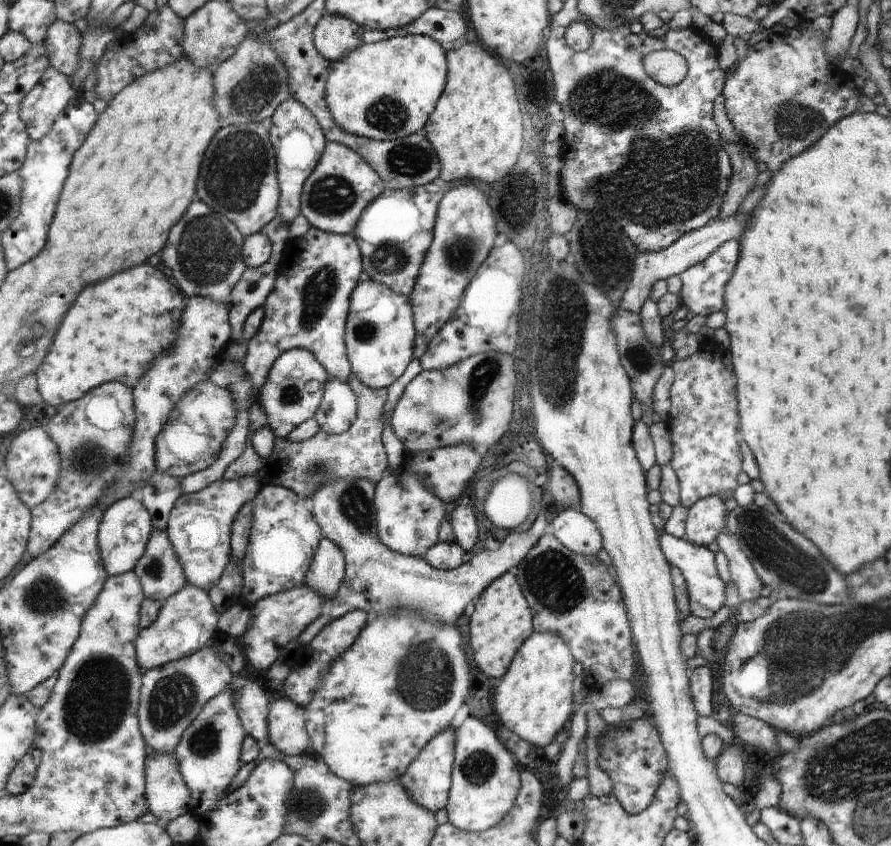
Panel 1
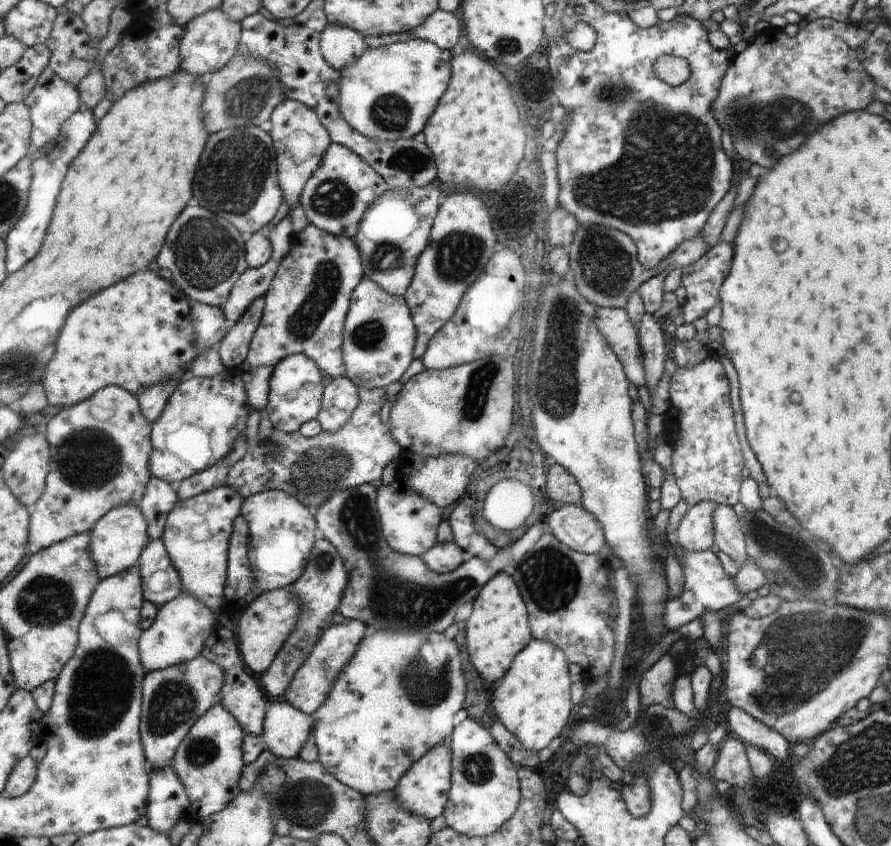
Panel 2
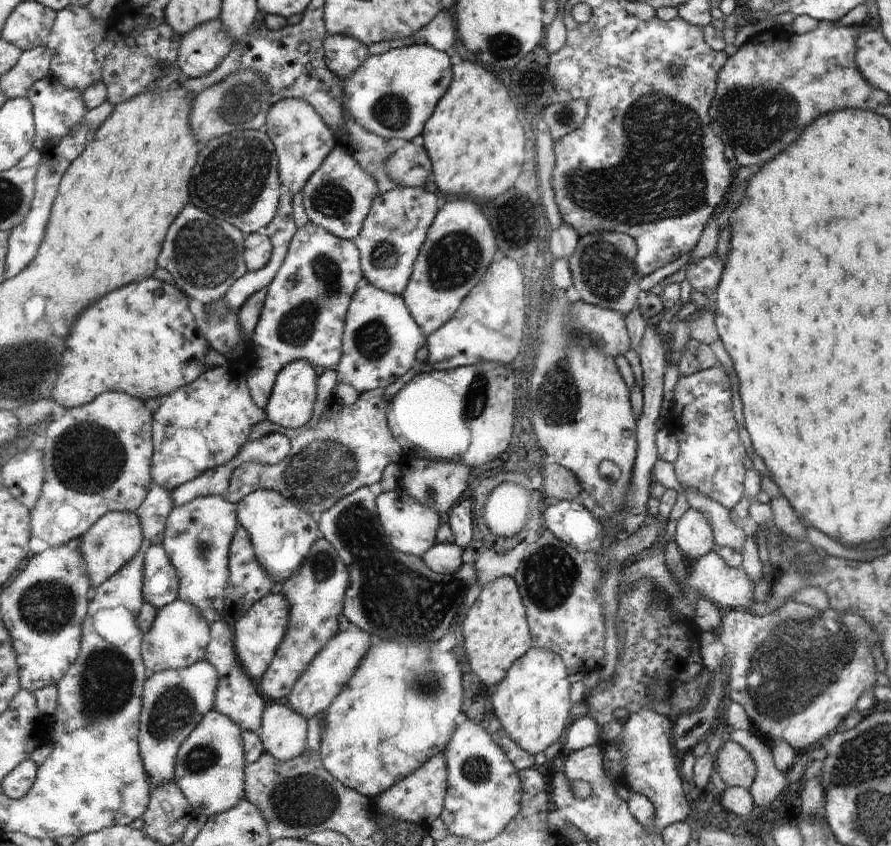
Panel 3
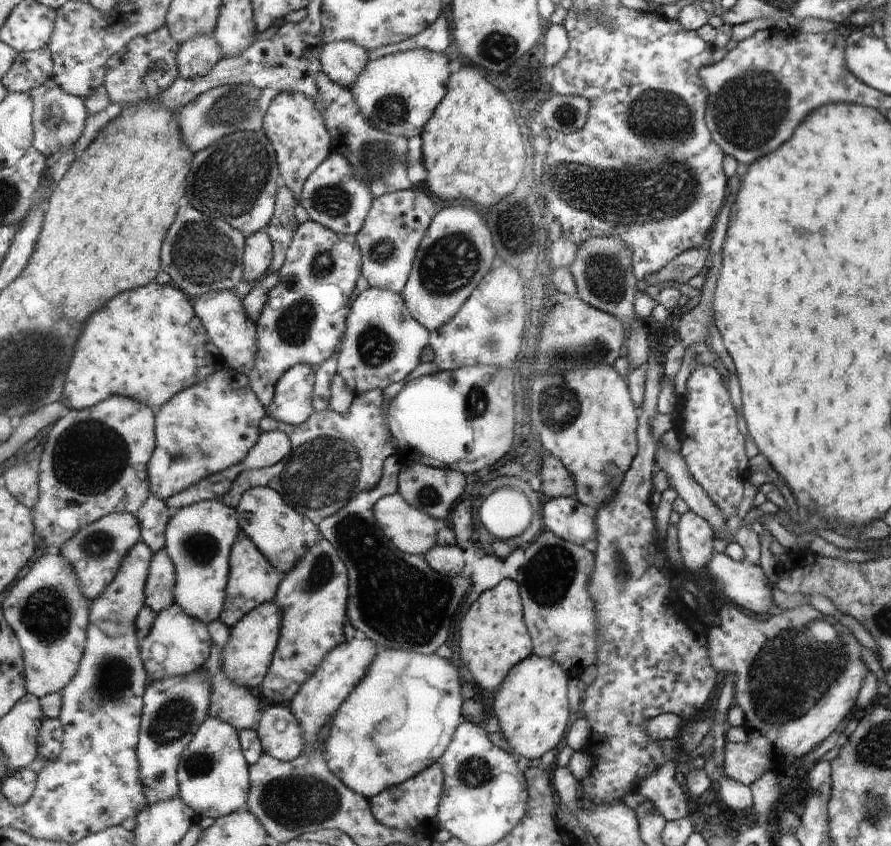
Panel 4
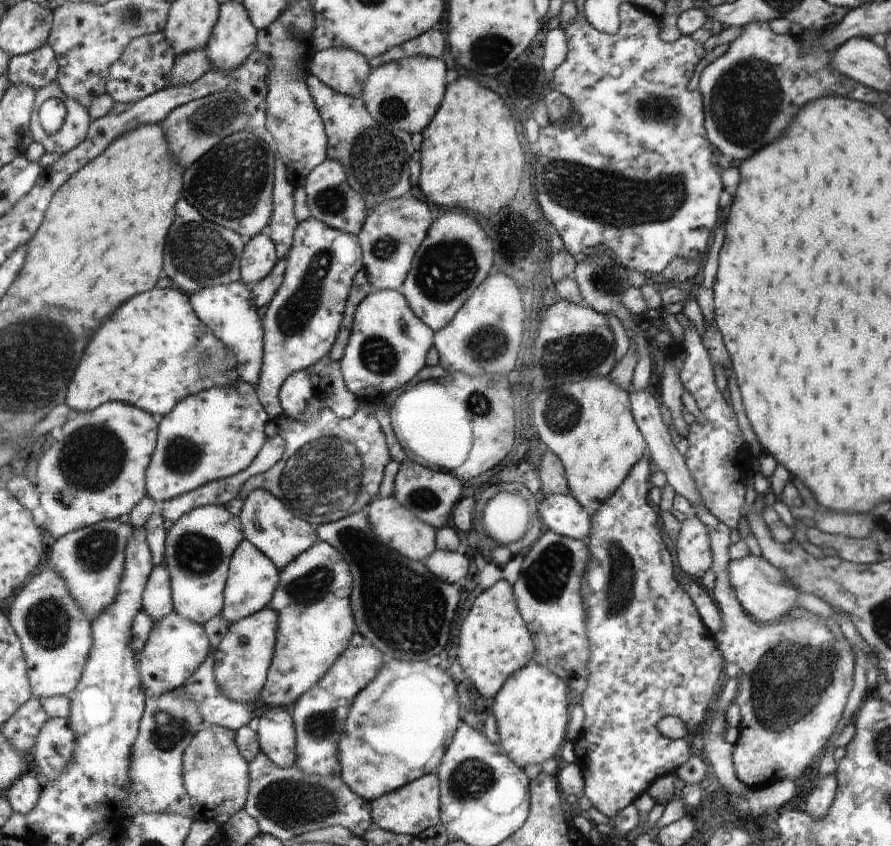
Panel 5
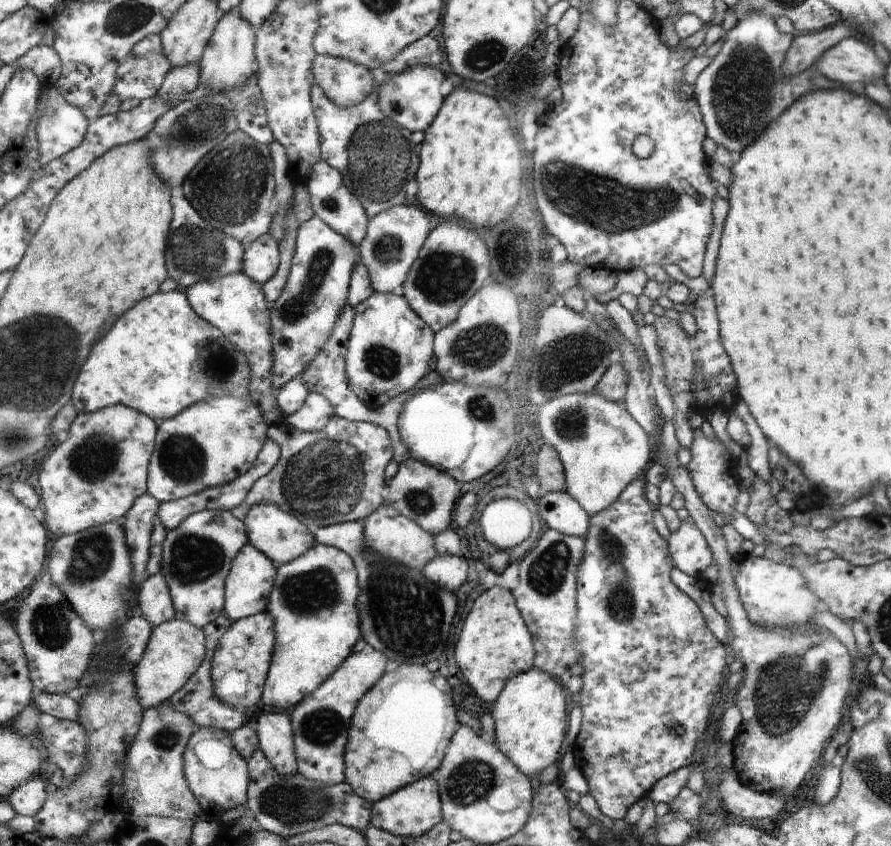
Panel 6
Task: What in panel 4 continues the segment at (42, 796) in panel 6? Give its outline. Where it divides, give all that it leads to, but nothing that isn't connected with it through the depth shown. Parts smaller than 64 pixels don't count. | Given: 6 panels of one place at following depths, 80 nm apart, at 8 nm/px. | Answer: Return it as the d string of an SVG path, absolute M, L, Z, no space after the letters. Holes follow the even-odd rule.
M25 767L12 771L6 776L1 785L2 792L6 794L9 801L18 806L24 806L32 800L36 788L38 788L39 773L32 768Z

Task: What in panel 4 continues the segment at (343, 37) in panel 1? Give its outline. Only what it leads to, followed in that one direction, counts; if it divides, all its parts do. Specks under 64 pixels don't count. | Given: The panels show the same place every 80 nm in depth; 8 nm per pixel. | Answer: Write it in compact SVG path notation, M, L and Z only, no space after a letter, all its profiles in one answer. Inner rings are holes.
M350 40L328 42L320 54L323 75L346 89L357 80L368 61L366 48Z

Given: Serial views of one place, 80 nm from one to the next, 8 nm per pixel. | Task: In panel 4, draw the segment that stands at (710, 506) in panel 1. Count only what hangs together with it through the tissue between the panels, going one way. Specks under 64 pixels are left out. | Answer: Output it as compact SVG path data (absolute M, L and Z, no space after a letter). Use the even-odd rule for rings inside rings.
M690 510L680 516L676 528L684 566L690 572L704 570L715 553L713 541L716 534L713 532L712 526L704 517L700 517Z

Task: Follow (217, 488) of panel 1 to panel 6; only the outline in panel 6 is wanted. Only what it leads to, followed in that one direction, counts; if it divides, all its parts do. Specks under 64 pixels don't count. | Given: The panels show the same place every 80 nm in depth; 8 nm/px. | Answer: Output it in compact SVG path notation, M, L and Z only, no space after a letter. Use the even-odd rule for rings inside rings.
M207 509L190 516L177 530L169 532L164 552L164 570L170 584L173 600L177 608L177 618L186 620L198 628L204 629L225 615L227 606L227 582L233 571L234 562L249 543L246 524L239 520L232 511Z

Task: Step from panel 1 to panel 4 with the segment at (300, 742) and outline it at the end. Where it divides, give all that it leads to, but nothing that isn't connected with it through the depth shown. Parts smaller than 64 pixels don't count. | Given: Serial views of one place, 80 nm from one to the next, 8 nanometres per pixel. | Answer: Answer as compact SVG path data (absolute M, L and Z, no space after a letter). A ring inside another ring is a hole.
M272 704L255 729L262 749L276 760L292 761L304 753L304 734L288 706Z

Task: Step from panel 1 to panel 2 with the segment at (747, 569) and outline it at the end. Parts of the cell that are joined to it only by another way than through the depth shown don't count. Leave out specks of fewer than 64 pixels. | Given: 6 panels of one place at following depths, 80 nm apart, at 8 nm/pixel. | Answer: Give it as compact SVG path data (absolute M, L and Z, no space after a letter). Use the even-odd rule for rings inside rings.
M717 504L713 512L713 527L716 533L716 546L732 558L739 568L745 563L747 548L745 534L737 519L734 508L728 505Z

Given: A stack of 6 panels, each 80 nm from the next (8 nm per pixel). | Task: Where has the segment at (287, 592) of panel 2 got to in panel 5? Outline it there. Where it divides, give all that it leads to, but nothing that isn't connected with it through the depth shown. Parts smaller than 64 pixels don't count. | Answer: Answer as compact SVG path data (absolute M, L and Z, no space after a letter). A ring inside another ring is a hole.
M262 608L262 611L254 612L254 615L233 624L229 635L218 648L216 656L218 682L234 700L254 703L255 700L260 699L268 670L272 665L278 622L279 617L272 608Z

